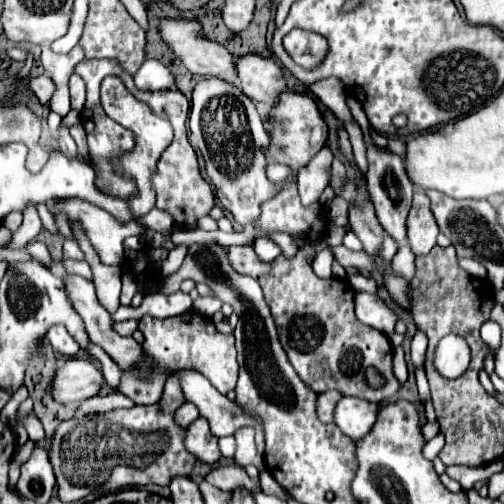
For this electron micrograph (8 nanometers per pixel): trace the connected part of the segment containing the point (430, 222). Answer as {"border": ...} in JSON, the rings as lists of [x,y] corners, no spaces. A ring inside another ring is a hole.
{"border":[[[422,189],[414,191],[414,203],[406,221],[406,235],[408,245],[416,255],[426,255],[438,237],[438,225],[430,211],[430,199]]]}

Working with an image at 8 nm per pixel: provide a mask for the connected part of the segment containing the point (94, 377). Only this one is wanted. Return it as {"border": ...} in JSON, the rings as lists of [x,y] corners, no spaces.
{"border":[[[66,359],[62,367],[56,369],[50,381],[50,395],[54,401],[68,405],[80,403],[98,395],[102,383],[102,373],[90,359]]]}

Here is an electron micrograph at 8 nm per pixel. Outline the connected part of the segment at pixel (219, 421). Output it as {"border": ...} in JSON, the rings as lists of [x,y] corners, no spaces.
{"border":[[[176,369],[176,371],[170,371],[168,377],[170,377],[170,375],[178,375],[178,381],[182,383],[182,393],[186,395],[186,401],[190,401],[190,403],[194,403],[194,405],[198,407],[200,417],[208,419],[210,431],[212,431],[216,437],[234,435],[234,431],[236,431],[238,427],[250,425],[250,427],[256,429],[256,447],[258,447],[258,453],[264,453],[264,431],[262,431],[262,423],[260,423],[258,419],[248,417],[234,401],[230,401],[228,397],[224,397],[222,393],[218,393],[216,387],[214,387],[204,375],[200,375],[198,371],[194,371],[194,369]]]}

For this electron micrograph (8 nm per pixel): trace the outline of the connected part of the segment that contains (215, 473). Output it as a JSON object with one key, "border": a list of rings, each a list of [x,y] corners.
{"border":[[[224,465],[216,467],[206,477],[208,483],[216,485],[218,489],[234,489],[234,487],[248,487],[248,491],[260,491],[260,481],[248,477],[248,473],[238,465]]]}

